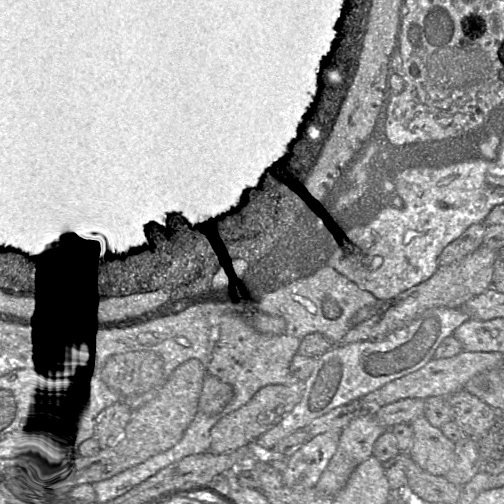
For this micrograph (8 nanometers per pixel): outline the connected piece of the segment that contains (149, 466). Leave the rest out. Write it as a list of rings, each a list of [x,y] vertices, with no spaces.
[[[151,456],[110,478],[91,483],[95,502],[103,503],[121,496],[165,467],[166,459],[154,459],[154,456]]]

